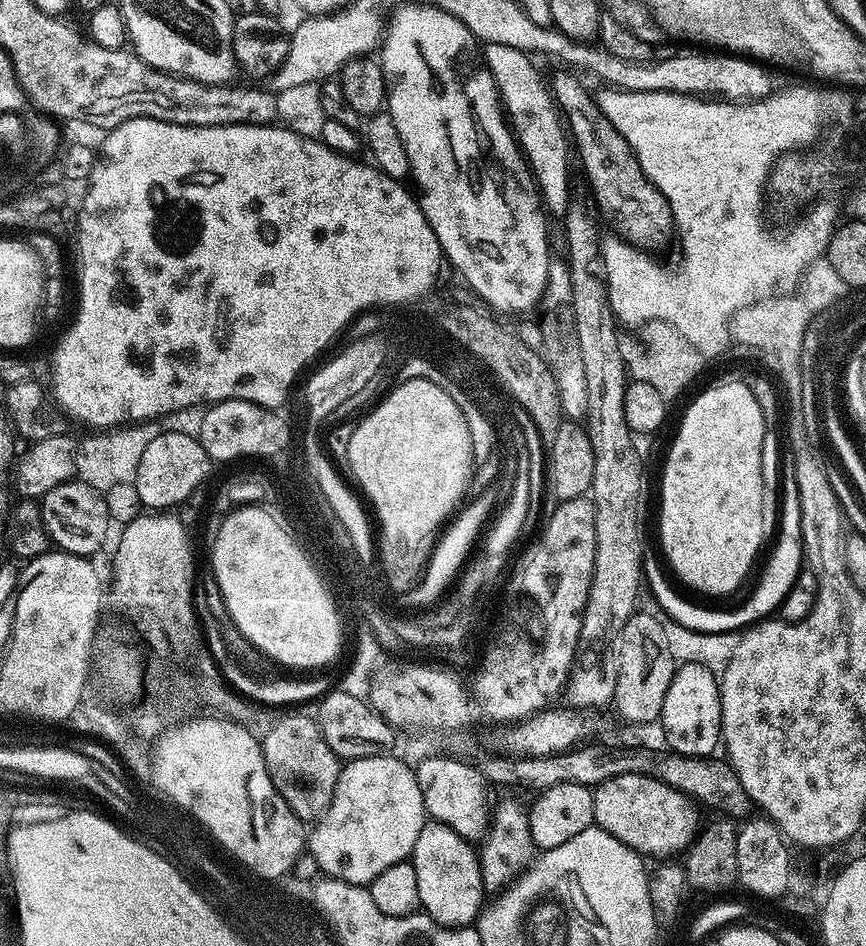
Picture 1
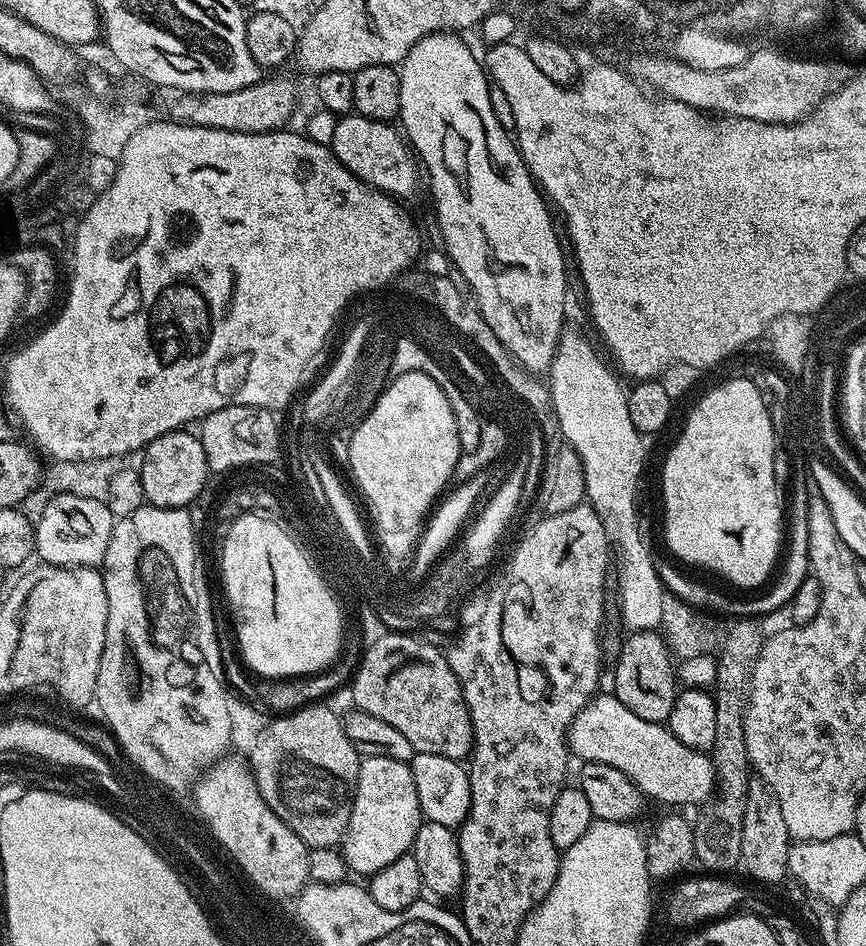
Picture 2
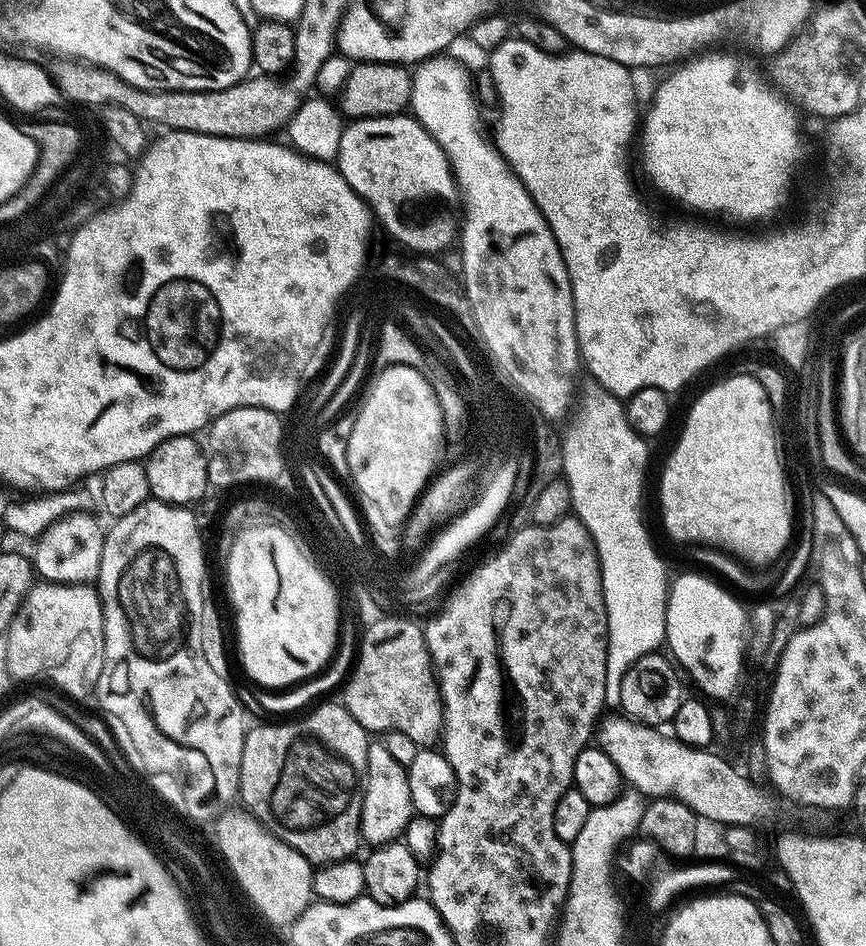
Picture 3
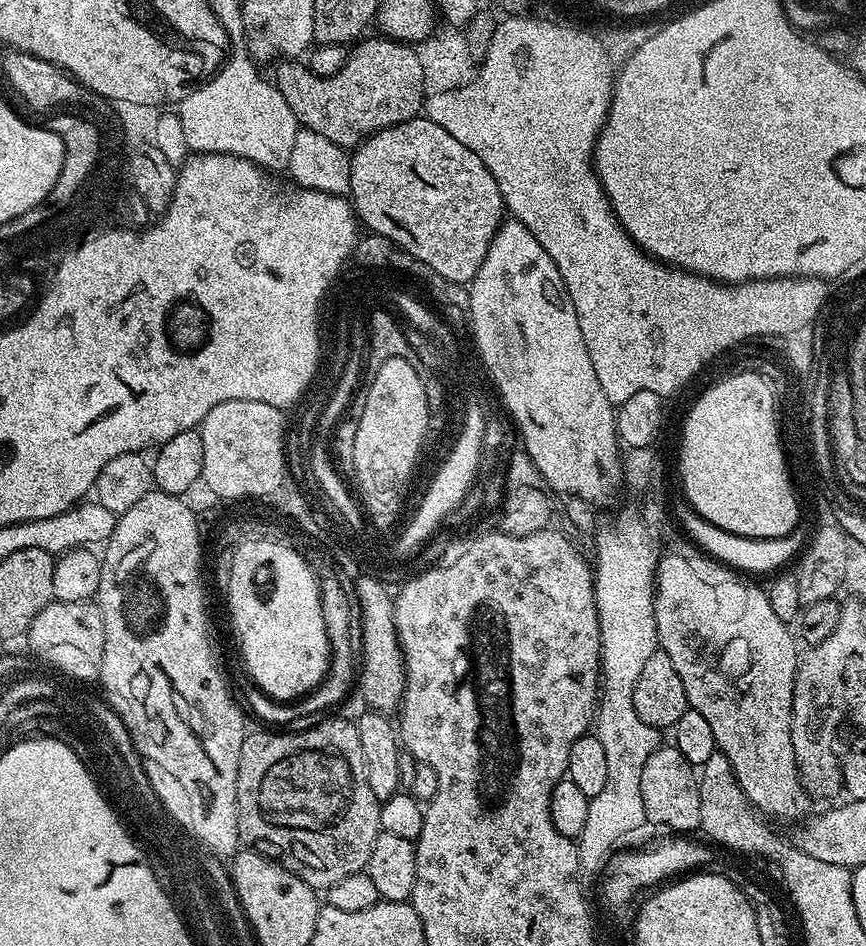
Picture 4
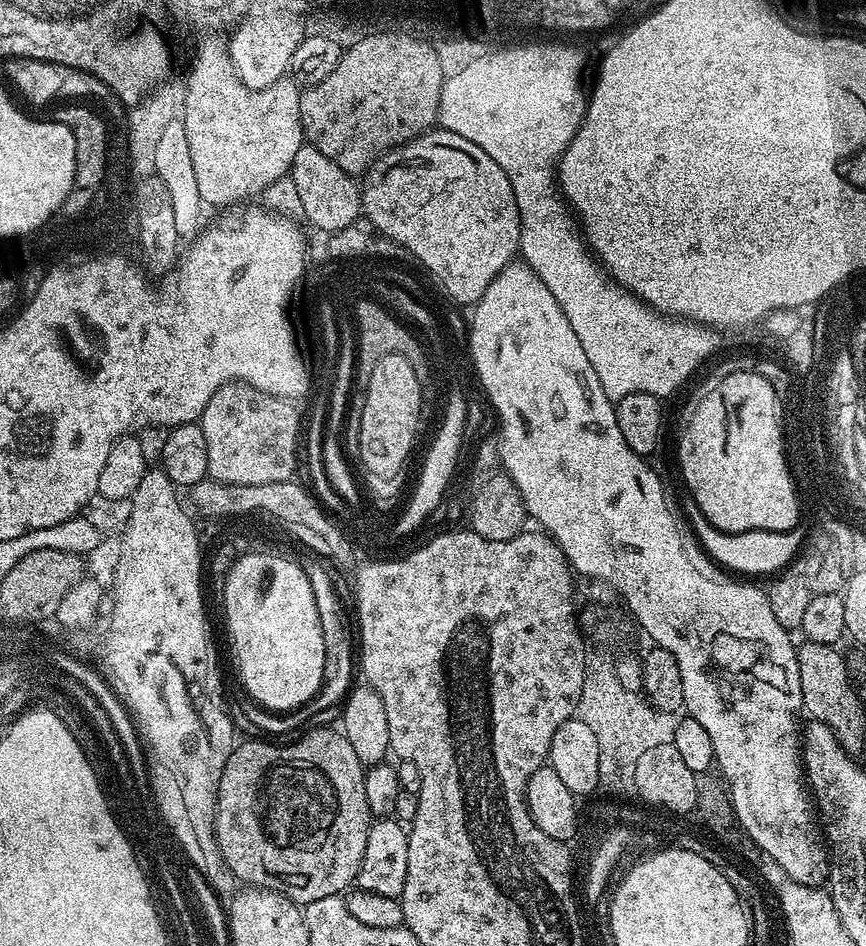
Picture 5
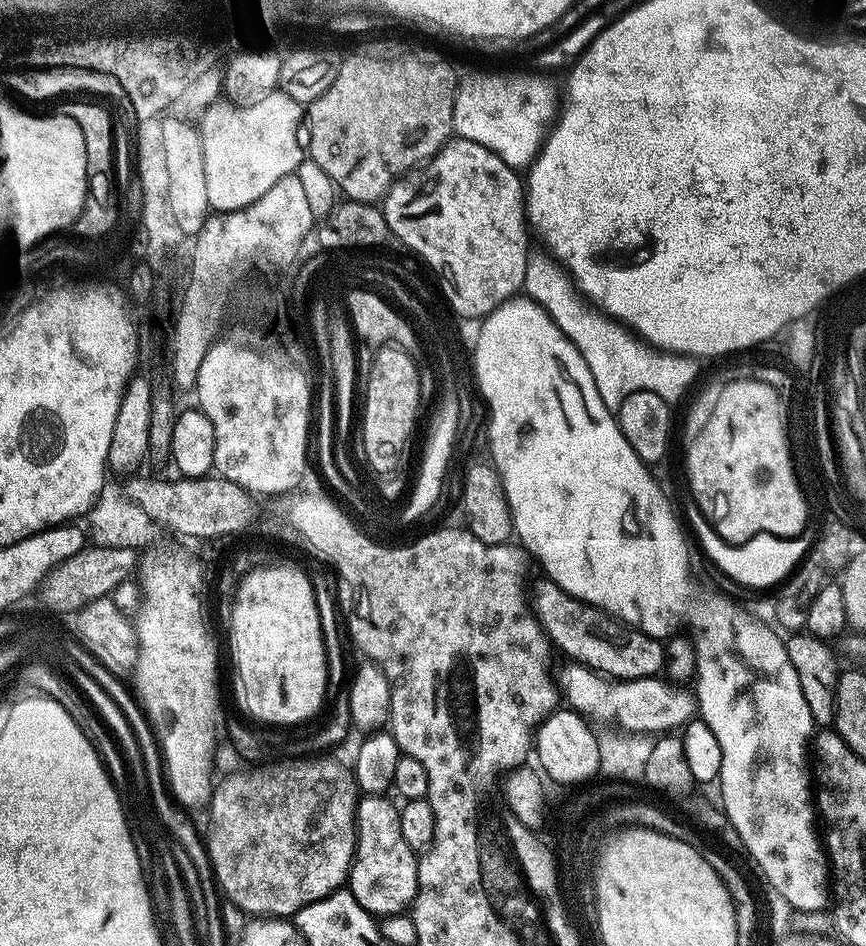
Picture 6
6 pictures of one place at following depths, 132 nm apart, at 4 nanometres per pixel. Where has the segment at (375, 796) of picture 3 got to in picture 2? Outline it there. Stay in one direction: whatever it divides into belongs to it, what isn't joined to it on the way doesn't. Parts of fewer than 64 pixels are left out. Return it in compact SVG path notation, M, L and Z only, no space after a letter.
M366 756L358 770L356 796L348 830L342 841L342 855L349 873L371 878L382 866L390 866L394 858L409 855L422 823L418 790L414 790L414 774L402 761L382 756Z

